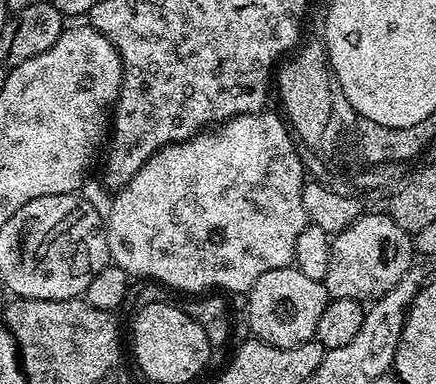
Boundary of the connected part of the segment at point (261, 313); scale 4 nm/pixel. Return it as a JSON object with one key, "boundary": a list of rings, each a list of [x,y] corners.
{"boundary":[[[292,265],[263,273],[263,277],[259,277],[247,292],[247,299],[252,334],[262,343],[287,348],[308,343],[316,336],[319,317],[330,301],[324,282],[311,281],[311,277],[299,273],[299,269]]]}

